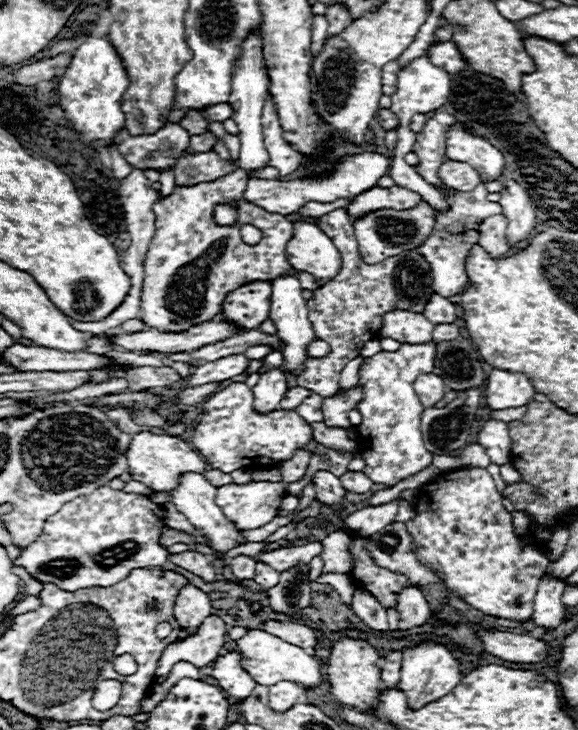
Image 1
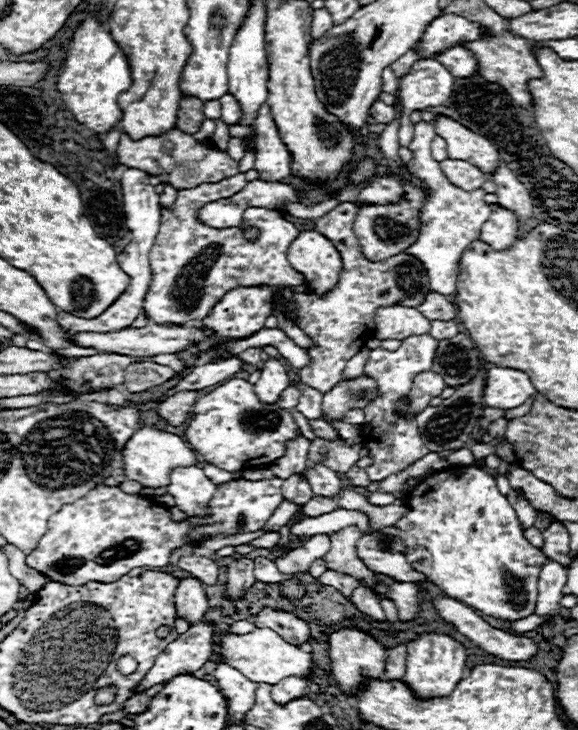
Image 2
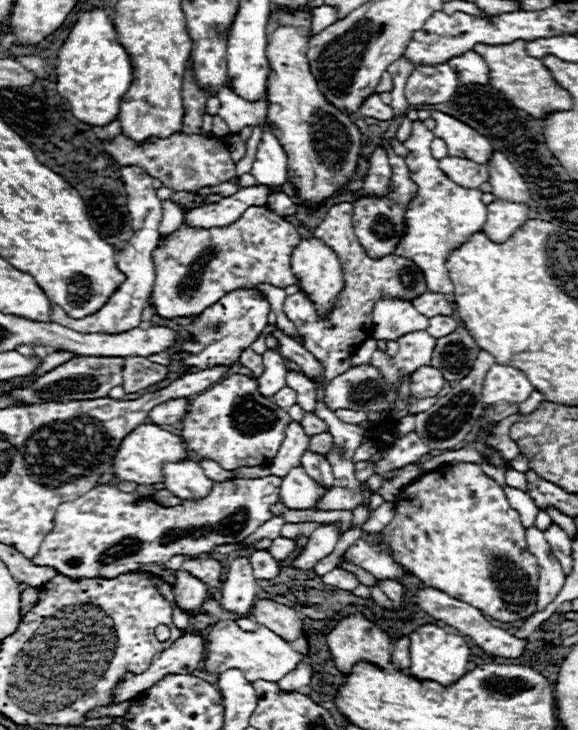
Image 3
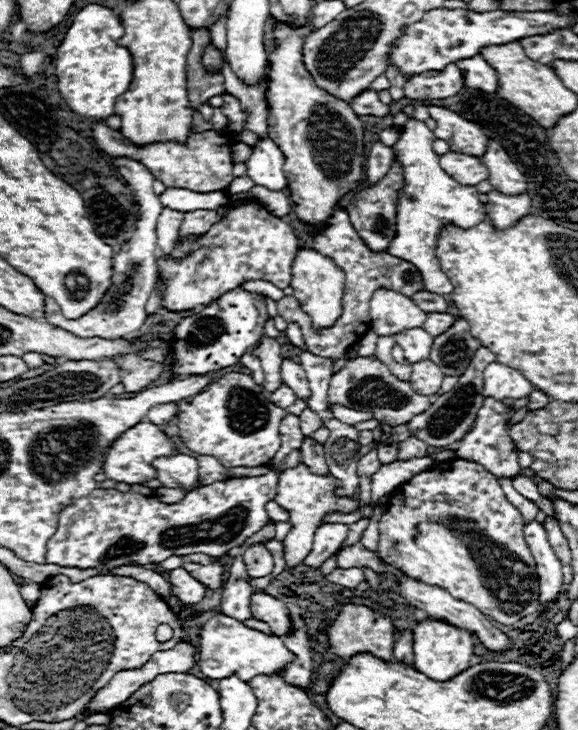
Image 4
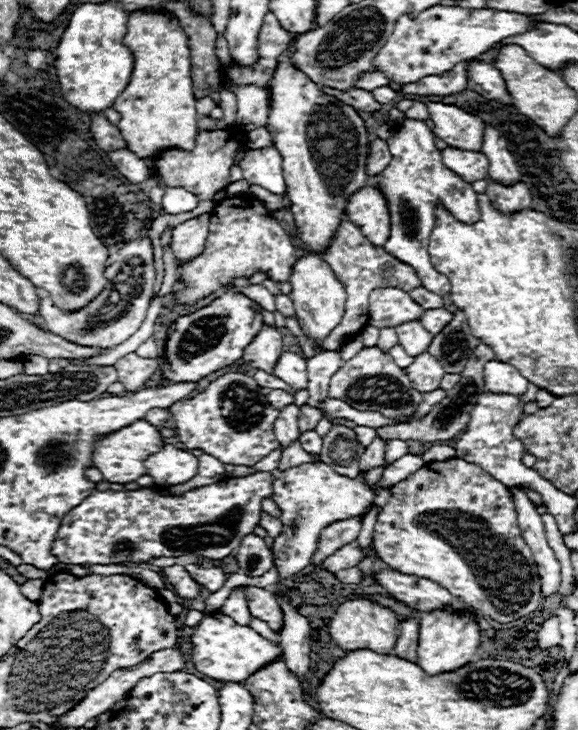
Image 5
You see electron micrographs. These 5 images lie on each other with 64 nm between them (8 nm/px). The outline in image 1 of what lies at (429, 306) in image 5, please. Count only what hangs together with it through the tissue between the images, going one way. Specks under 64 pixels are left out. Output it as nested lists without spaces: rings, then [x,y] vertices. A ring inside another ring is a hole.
[[[434,294],[434,298],[430,298],[424,314],[434,324],[450,324],[456,320],[456,306],[450,300],[442,298],[440,294]]]

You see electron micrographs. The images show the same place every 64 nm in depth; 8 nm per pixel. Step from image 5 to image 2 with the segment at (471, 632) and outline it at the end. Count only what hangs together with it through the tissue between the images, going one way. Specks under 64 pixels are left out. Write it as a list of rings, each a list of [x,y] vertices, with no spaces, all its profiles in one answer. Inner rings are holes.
[[[422,634],[420,638],[408,644],[406,652],[406,674],[404,682],[418,700],[428,700],[436,696],[448,696],[450,690],[464,678],[466,668],[466,650],[460,642],[452,640],[446,634]]]

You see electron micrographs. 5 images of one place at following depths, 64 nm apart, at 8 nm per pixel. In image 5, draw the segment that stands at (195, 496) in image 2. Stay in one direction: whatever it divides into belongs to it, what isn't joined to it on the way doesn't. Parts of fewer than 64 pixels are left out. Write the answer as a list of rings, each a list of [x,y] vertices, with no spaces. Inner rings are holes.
[[[166,444],[164,450],[152,454],[144,462],[144,466],[158,486],[176,486],[188,482],[196,474],[198,458],[192,456],[190,452]]]

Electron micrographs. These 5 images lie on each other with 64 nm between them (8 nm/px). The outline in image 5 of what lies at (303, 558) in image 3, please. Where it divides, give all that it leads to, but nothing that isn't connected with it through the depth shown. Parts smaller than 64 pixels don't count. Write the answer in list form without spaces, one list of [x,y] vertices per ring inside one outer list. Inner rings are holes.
[[[348,518],[348,520],[338,520],[332,522],[330,526],[326,526],[320,532],[320,540],[318,540],[318,550],[312,556],[312,564],[314,566],[322,566],[322,562],[334,554],[334,550],[354,542],[358,538],[362,520],[360,518]]]

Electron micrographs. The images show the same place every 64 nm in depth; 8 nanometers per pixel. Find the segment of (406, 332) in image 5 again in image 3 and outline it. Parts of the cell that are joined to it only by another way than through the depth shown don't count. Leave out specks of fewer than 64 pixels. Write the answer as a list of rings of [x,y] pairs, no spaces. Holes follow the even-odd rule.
[[[426,330],[406,334],[398,340],[400,350],[396,356],[389,356],[382,350],[372,354],[370,364],[380,370],[388,384],[400,388],[402,376],[412,376],[420,366],[428,366],[432,360],[432,352],[436,346],[436,338],[432,338]]]

